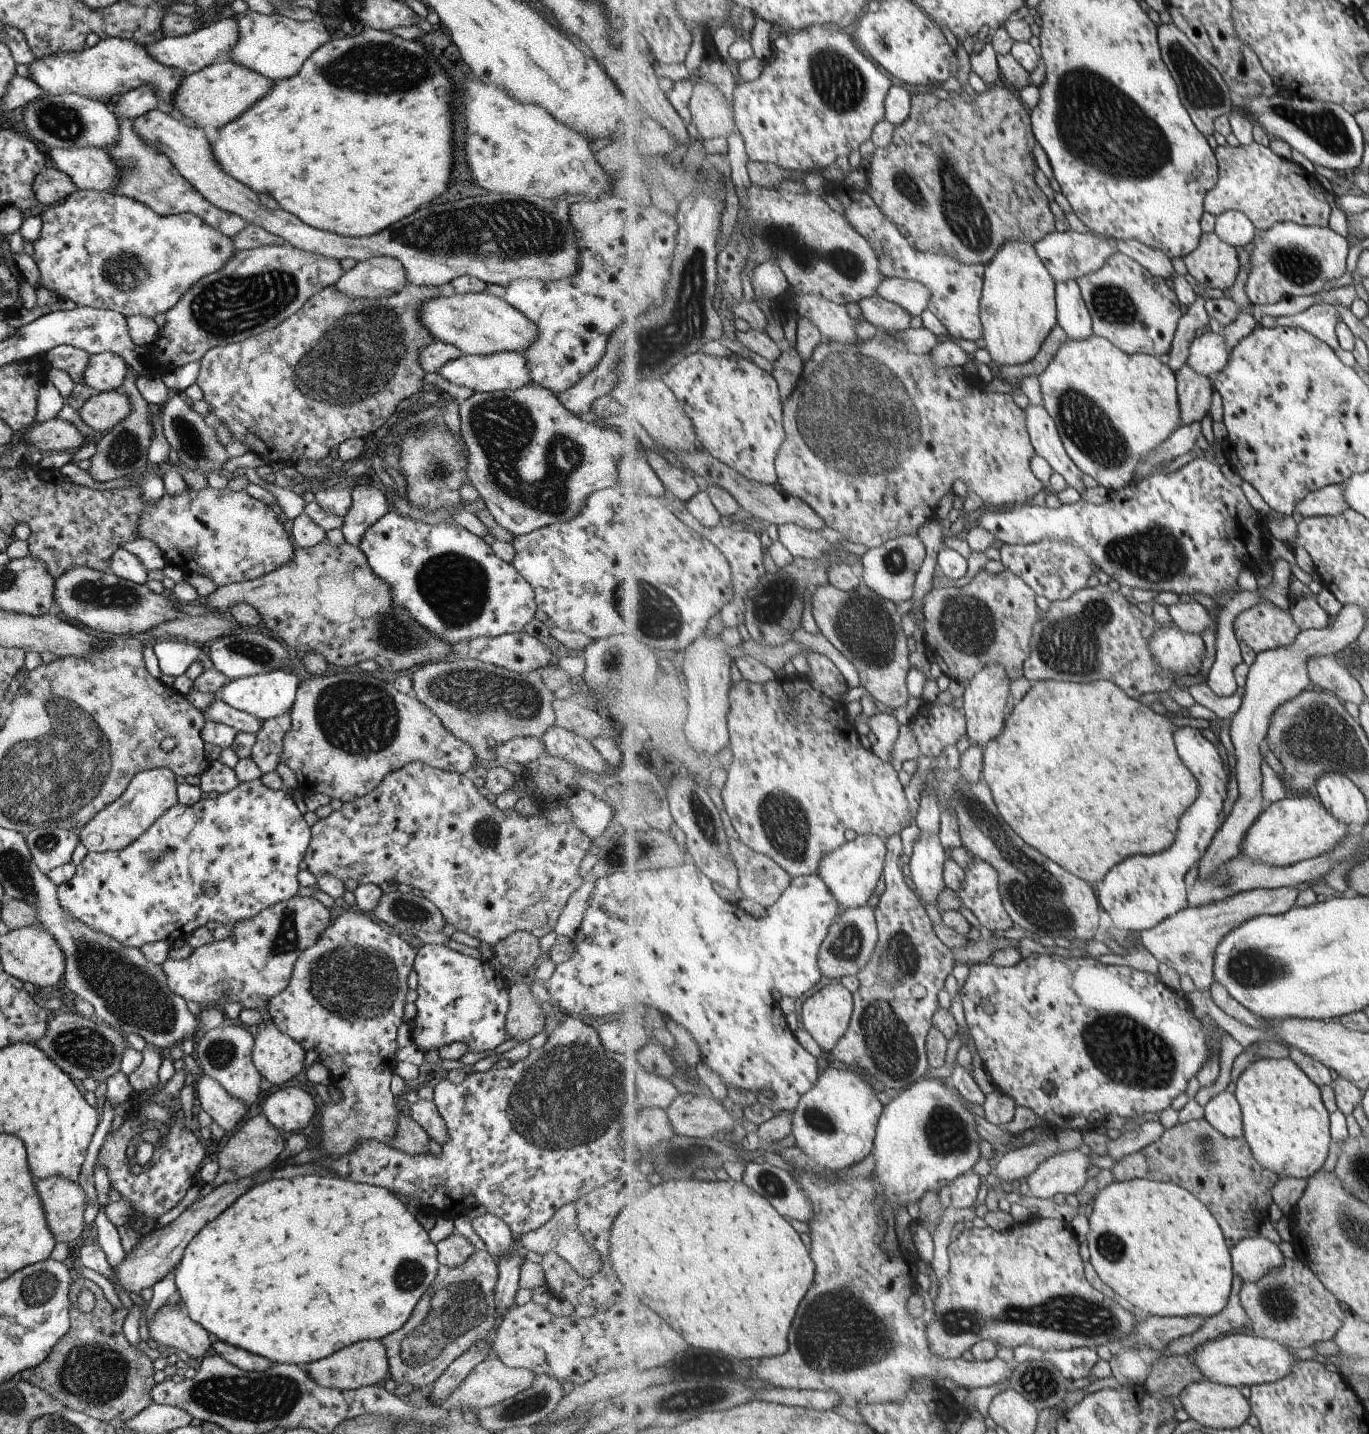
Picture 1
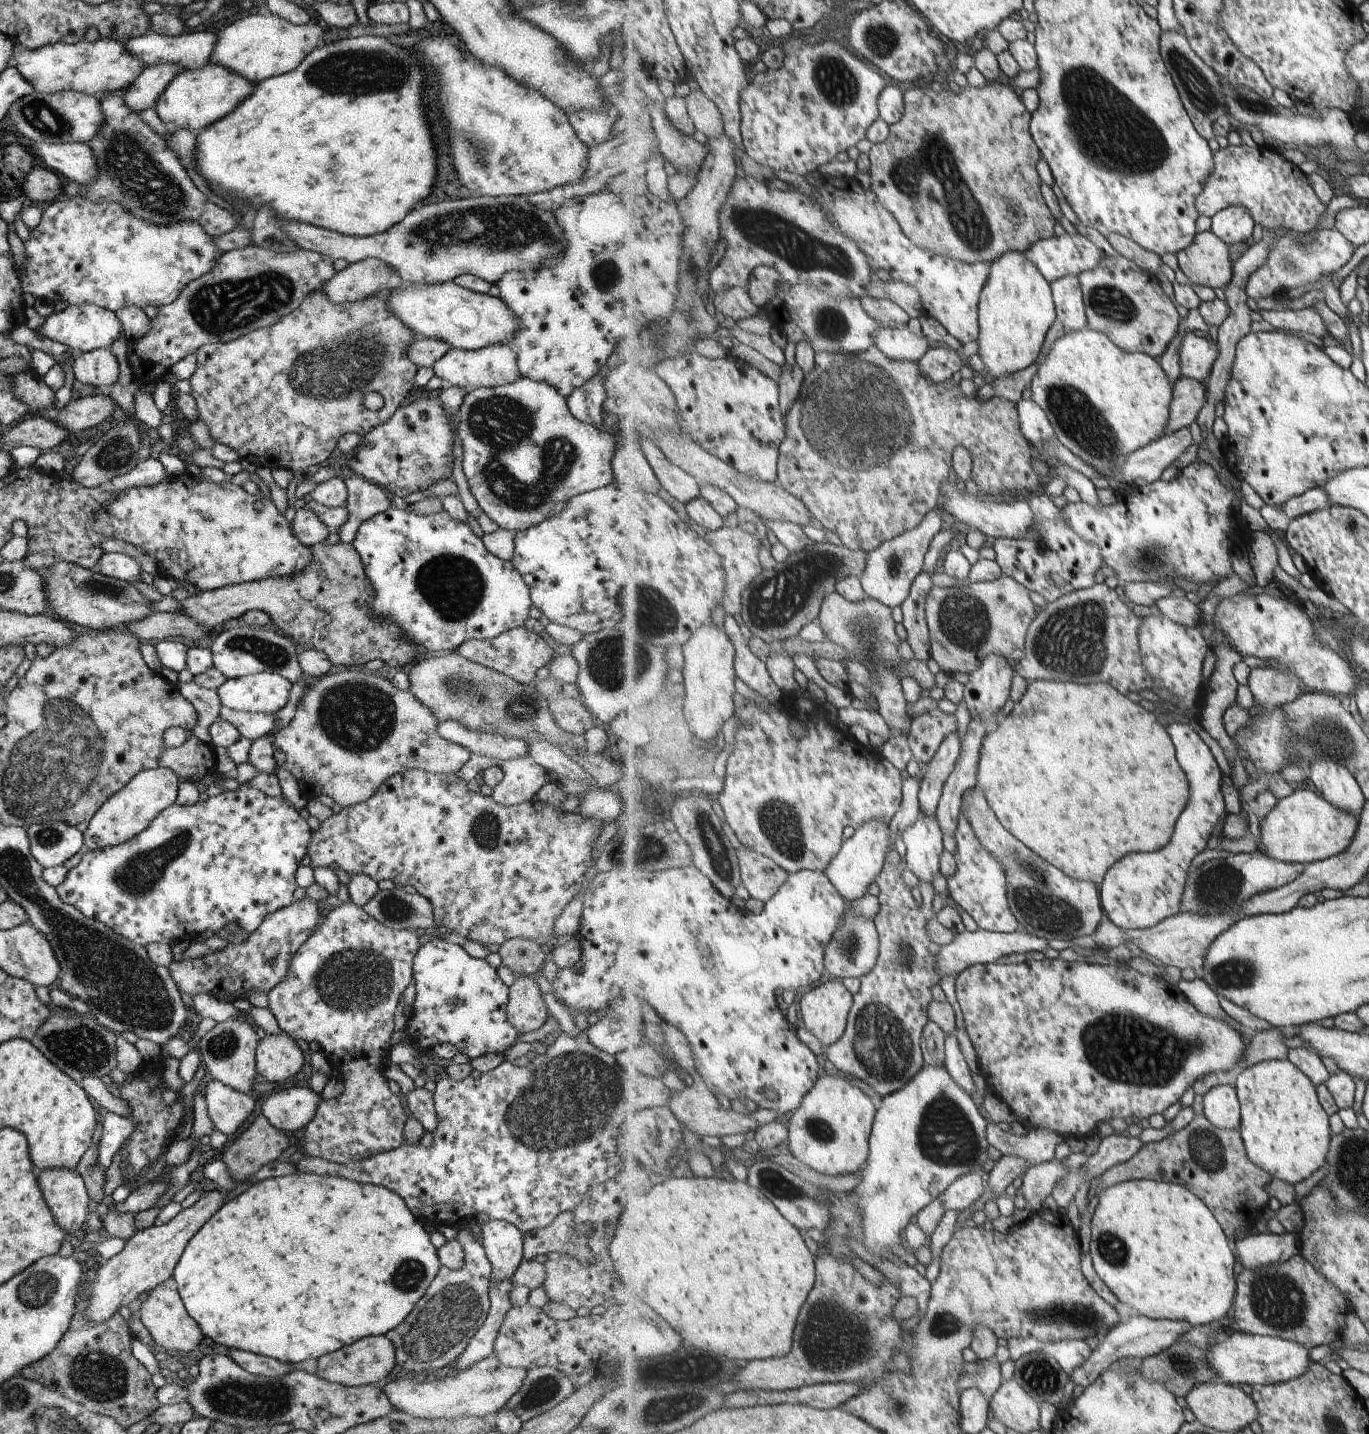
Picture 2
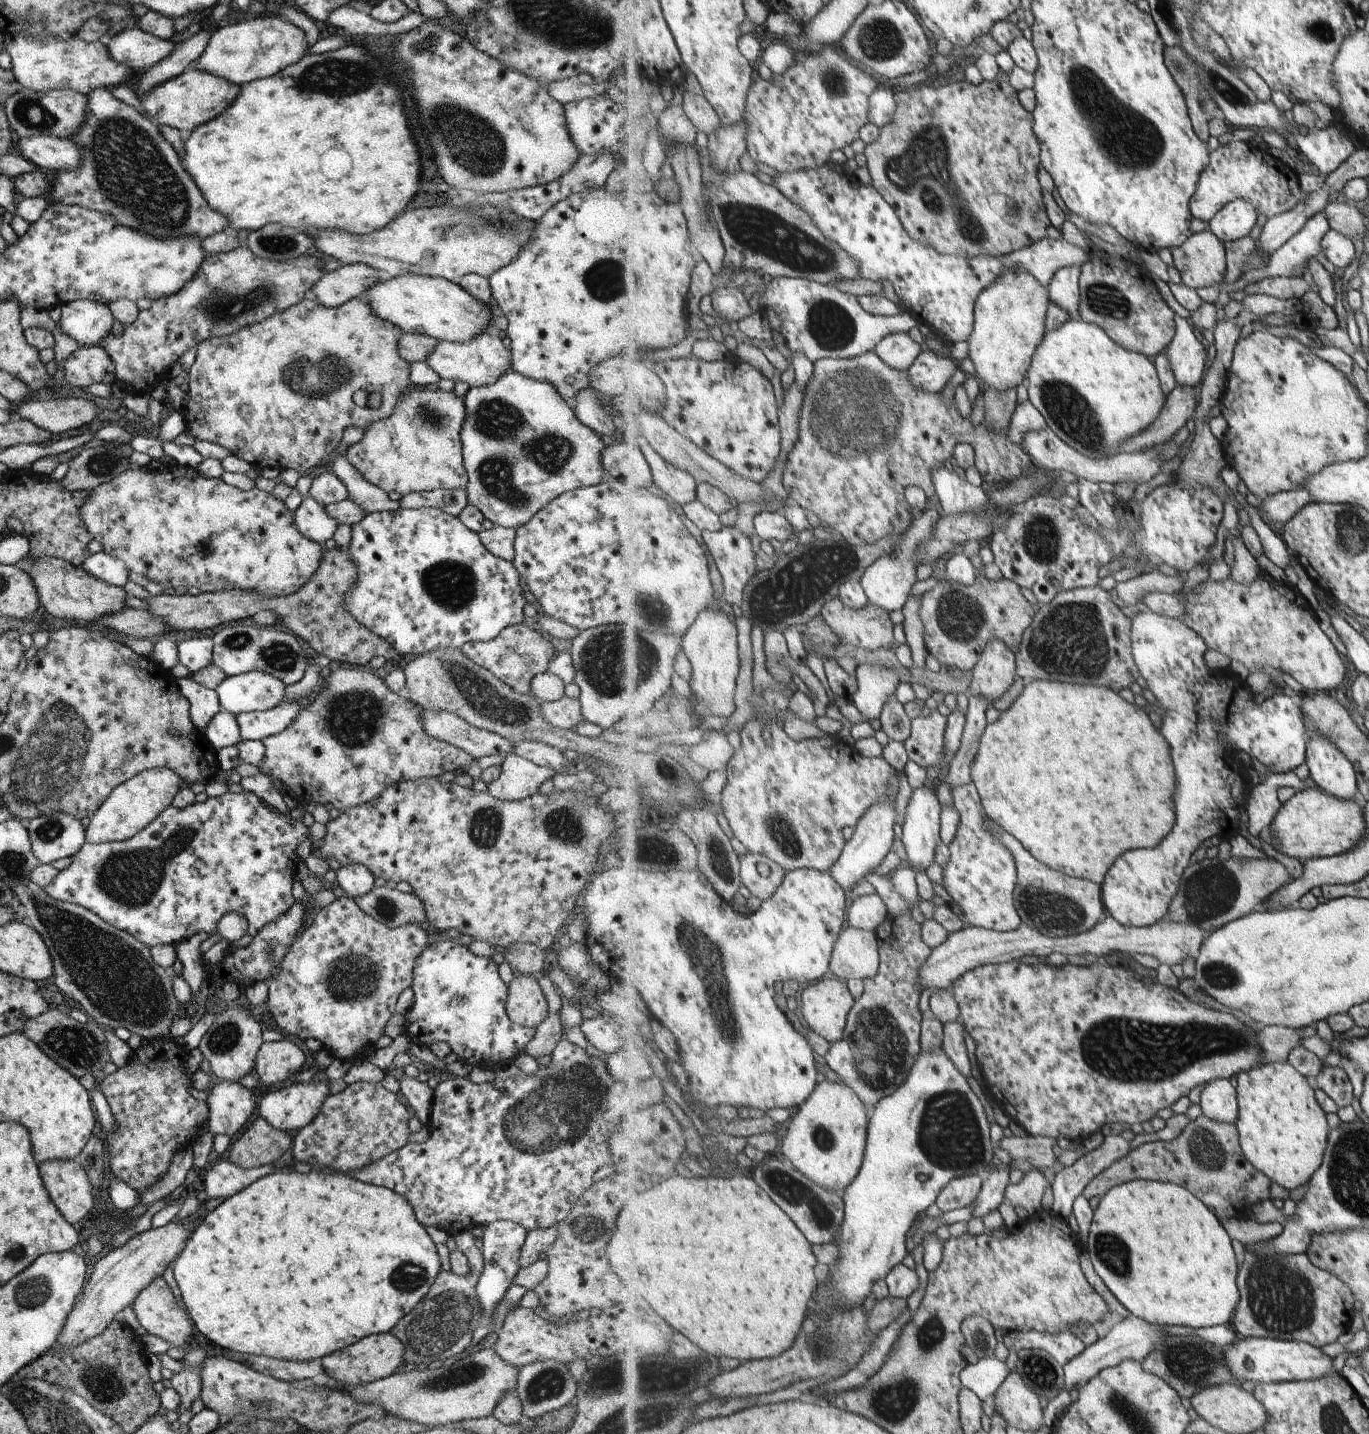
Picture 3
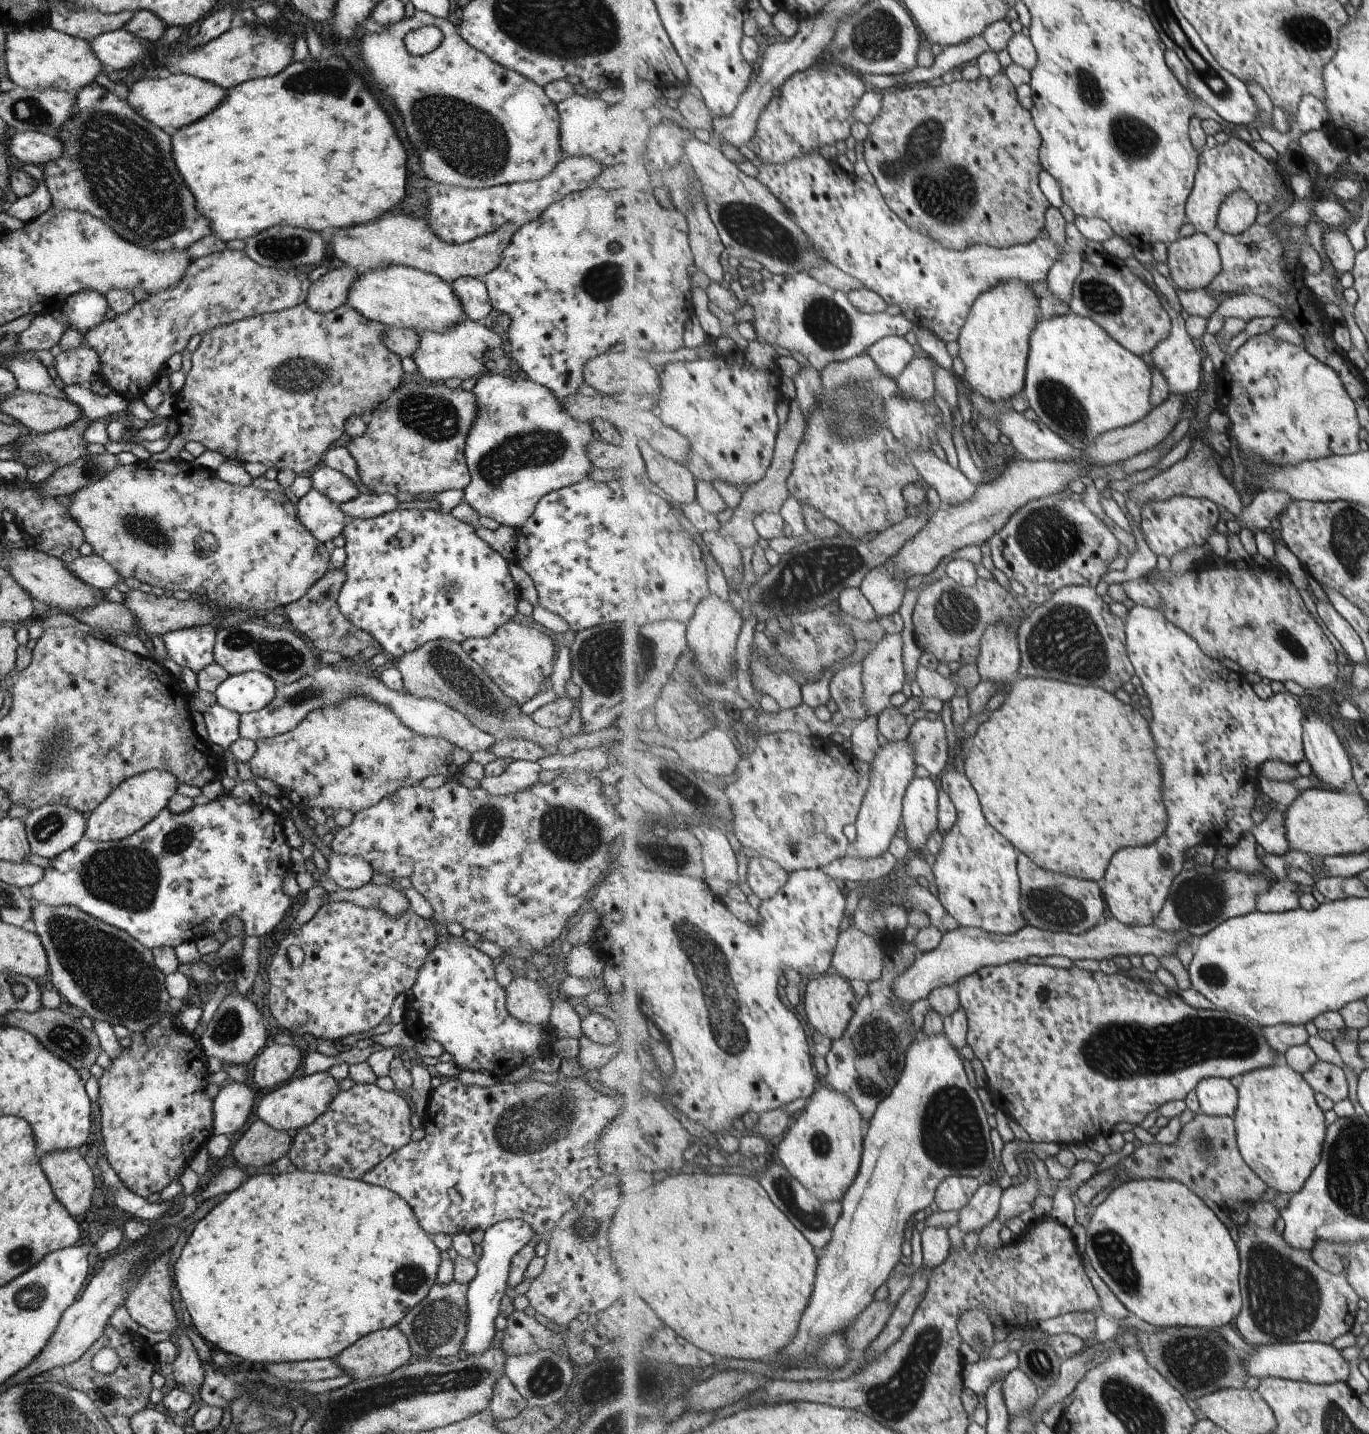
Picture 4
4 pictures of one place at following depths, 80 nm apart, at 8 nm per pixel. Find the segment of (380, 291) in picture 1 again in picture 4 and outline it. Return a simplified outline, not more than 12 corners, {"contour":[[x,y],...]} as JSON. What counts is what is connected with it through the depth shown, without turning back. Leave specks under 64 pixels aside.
{"contour":[[335,264],[309,285],[306,307],[318,313],[346,302],[359,272]]}

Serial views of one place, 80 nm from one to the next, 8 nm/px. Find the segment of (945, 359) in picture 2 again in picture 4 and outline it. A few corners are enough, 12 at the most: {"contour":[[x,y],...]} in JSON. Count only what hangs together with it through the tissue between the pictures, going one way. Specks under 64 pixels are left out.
{"contour":[[920,352],[895,380],[917,401],[935,396],[937,363]]}

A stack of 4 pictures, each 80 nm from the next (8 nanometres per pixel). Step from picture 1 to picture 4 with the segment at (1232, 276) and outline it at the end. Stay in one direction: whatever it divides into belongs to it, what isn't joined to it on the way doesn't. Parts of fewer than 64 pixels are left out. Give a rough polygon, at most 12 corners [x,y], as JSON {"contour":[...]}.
{"contour":[[1218,242],[1167,245],[1171,284],[1207,289],[1223,270]]}

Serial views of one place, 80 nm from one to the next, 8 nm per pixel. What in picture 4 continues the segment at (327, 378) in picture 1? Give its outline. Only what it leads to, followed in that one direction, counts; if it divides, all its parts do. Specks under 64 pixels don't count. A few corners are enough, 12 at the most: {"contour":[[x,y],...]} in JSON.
{"contour":[[300,302],[204,332],[185,442],[309,472],[408,378]]}

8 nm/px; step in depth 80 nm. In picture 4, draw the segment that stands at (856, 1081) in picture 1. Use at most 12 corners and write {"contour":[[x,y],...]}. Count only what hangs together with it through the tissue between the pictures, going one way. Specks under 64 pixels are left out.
{"contour":[[821,1085],[778,1144],[787,1171],[841,1201],[860,1173],[867,1126]]}

